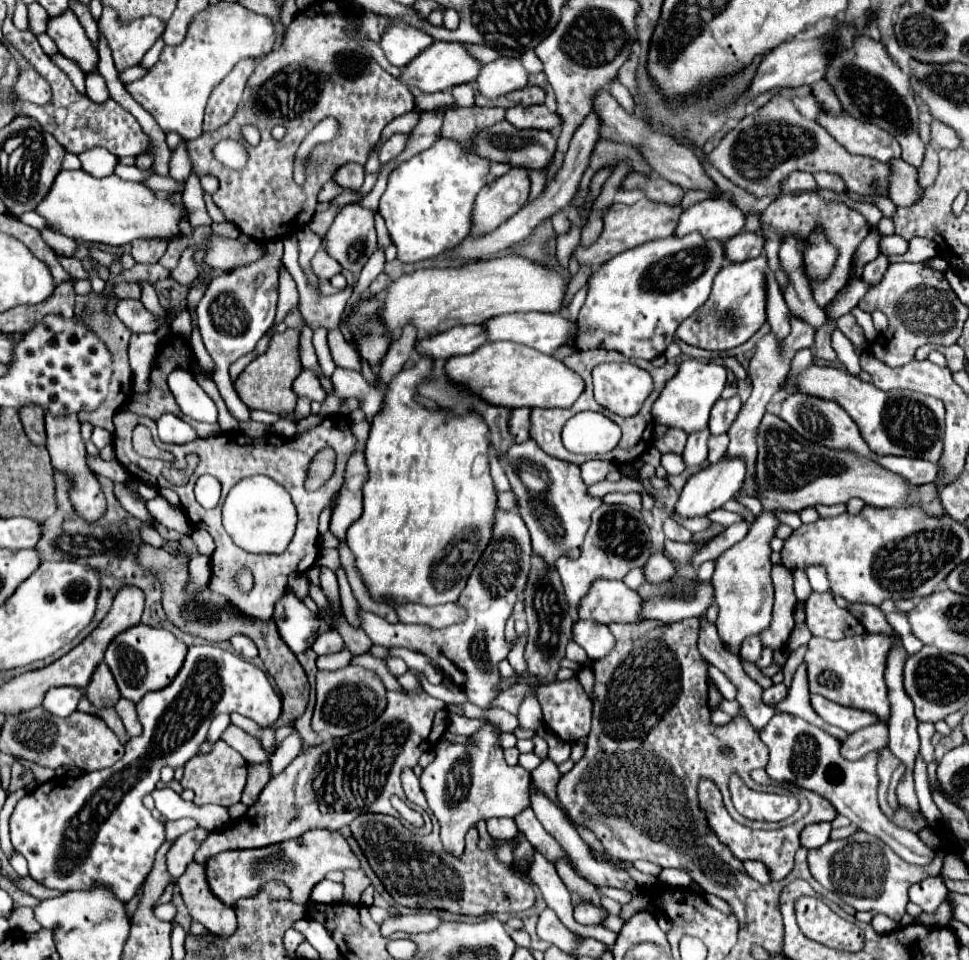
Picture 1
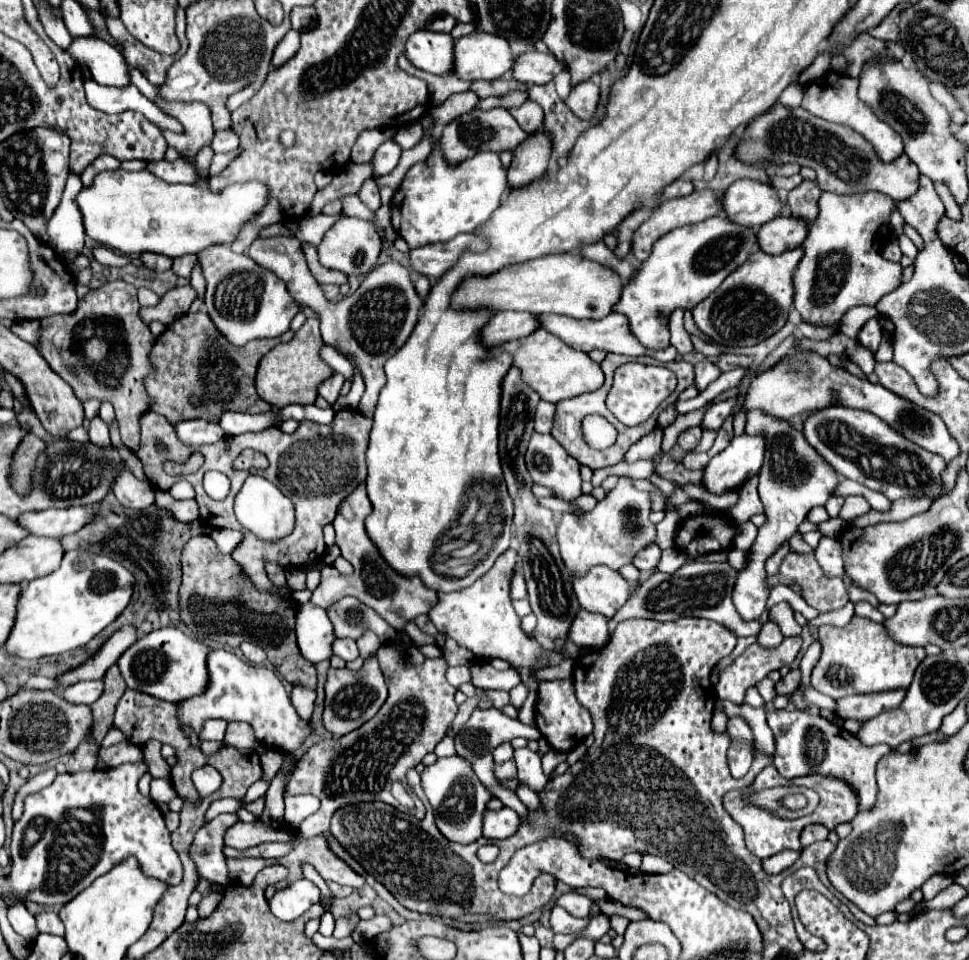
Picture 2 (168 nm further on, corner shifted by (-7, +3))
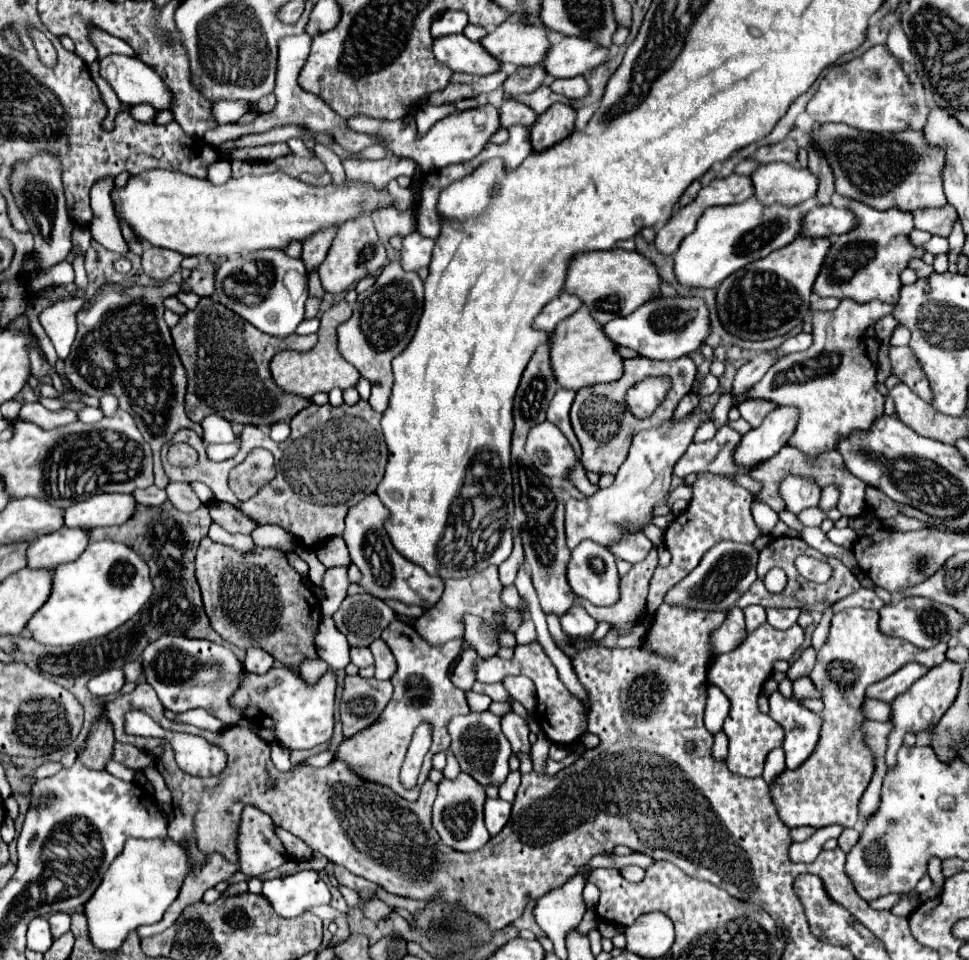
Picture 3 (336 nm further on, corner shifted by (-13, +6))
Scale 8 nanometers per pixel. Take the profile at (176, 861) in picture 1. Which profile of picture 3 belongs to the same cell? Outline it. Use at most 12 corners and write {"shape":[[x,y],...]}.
{"shape":[[254,806],[238,828],[240,872],[262,876],[292,860],[270,816]]}

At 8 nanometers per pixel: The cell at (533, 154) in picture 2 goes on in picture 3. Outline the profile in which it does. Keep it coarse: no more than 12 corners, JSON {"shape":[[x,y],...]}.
{"shape":[[552,104],[532,126],[532,148],[572,134],[576,110]]}

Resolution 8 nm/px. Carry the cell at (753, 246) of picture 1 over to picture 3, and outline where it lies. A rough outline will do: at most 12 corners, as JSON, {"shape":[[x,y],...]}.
{"shape":[[832,204],[808,210],[802,236],[852,232],[858,220]]}

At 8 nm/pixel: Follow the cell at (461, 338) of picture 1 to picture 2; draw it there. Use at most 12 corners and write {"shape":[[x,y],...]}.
{"shape":[[500,311],[480,331],[486,347],[526,337],[536,315]]}

